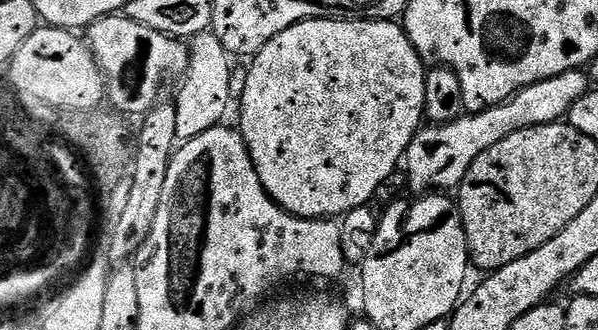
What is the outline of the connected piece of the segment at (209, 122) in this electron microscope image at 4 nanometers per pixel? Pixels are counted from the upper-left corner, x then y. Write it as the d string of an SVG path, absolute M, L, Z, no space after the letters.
M206 30L191 38L189 69L183 78L184 85L174 99L176 111L176 139L183 143L195 139L200 133L219 126L228 111L232 97L232 62L223 43L213 30Z

